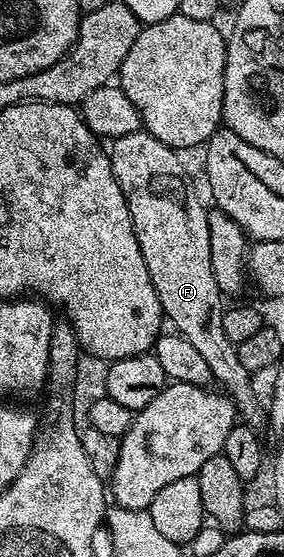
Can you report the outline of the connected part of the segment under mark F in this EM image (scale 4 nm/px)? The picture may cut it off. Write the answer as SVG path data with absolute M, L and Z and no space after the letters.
M145 129L137 131L136 133L128 133L124 137L113 140L109 144L108 154L110 157L110 164L112 165L112 173L116 177L116 181L120 185L120 189L124 193L124 201L128 205L128 213L132 217L132 225L134 226L134 232L136 233L136 241L140 245L140 253L144 257L144 265L148 265L148 277L152 277L152 285L156 289L156 297L160 297L160 305L162 306L162 314L168 320L175 332L186 338L186 340L193 345L196 350L199 351L200 357L204 357L204 361L208 361L208 369L212 369L214 374L214 383L225 394L229 395L236 404L237 414L240 416L241 422L245 426L250 427L253 431L261 432L268 423L268 411L262 403L258 400L258 395L254 392L254 383L252 380L252 372L248 369L244 369L244 365L240 365L240 357L238 356L237 346L228 341L228 336L224 334L224 317L222 316L224 310L224 296L220 285L216 281L216 273L212 273L212 245L210 244L210 217L207 208L202 208L202 203L196 196L190 192L190 187L181 179L182 175L182 163L178 160L179 152L175 148L164 145L164 141L160 141L156 137L152 137L145 131Z

